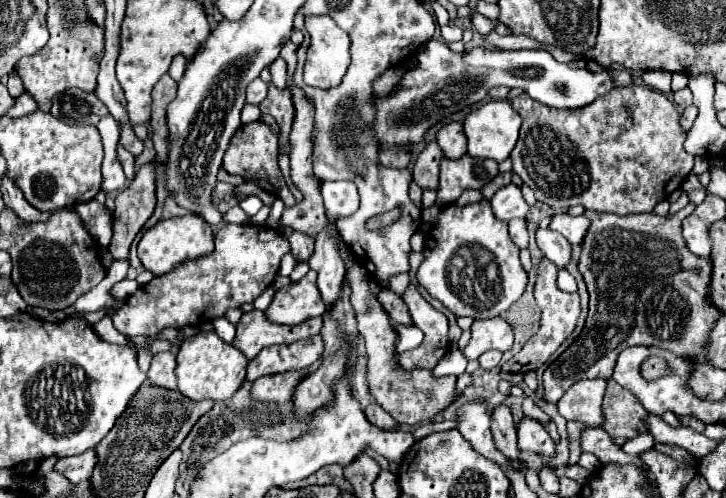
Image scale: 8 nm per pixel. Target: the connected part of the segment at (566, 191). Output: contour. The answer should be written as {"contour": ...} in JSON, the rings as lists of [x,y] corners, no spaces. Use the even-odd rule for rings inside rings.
{"contour":[[[628,85],[628,87],[616,87],[612,89],[612,93],[606,93],[604,97],[598,97],[592,105],[588,107],[580,107],[580,109],[574,109],[574,111],[560,111],[560,109],[550,109],[546,105],[542,105],[540,101],[528,97],[528,95],[518,95],[514,97],[512,101],[512,107],[520,113],[522,117],[522,129],[520,129],[520,139],[512,151],[512,163],[514,163],[514,173],[520,175],[520,179],[534,191],[536,199],[540,203],[546,203],[550,205],[554,211],[566,211],[570,205],[582,205],[584,209],[592,209],[592,211],[598,211],[598,213],[616,213],[616,215],[630,215],[630,213],[652,213],[652,209],[656,207],[658,201],[666,199],[676,187],[680,187],[684,183],[684,179],[688,177],[688,173],[692,171],[692,165],[694,165],[694,157],[690,153],[686,153],[684,149],[684,139],[686,139],[686,133],[684,129],[680,127],[680,113],[676,109],[676,105],[660,91],[656,89],[650,89],[646,85]]]}

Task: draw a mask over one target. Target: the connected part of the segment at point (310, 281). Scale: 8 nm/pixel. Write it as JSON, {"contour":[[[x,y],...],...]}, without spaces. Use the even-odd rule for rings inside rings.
{"contour":[[[308,271],[300,281],[276,291],[272,305],[266,309],[266,317],[274,323],[302,323],[324,311],[324,301],[320,301],[316,285],[316,271]]]}

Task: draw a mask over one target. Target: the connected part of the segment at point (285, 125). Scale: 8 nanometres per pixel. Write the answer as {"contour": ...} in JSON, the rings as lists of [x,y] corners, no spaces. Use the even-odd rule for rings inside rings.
{"contour":[[[270,83],[268,89],[268,97],[264,99],[264,103],[260,103],[260,110],[262,114],[269,114],[276,119],[276,123],[282,129],[280,135],[280,149],[282,151],[290,151],[288,147],[288,133],[294,121],[294,105],[292,105],[292,93],[290,89],[278,89],[274,83]]]}

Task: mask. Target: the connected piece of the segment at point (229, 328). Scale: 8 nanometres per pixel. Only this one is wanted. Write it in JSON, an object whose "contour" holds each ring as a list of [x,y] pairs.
{"contour":[[[218,317],[216,321],[212,321],[212,327],[214,327],[214,331],[216,331],[220,337],[224,337],[224,341],[226,341],[226,343],[232,344],[236,334],[235,325],[228,323],[224,317]]]}

